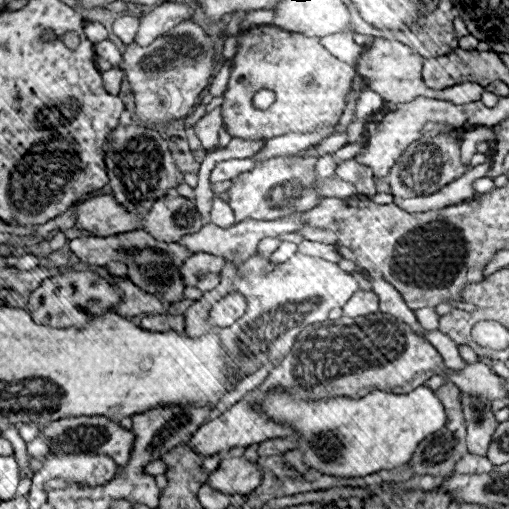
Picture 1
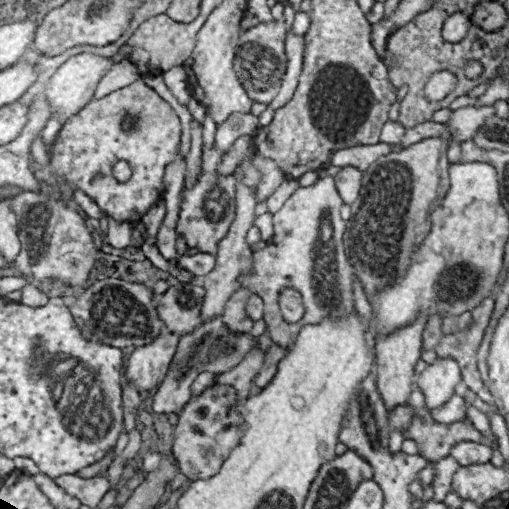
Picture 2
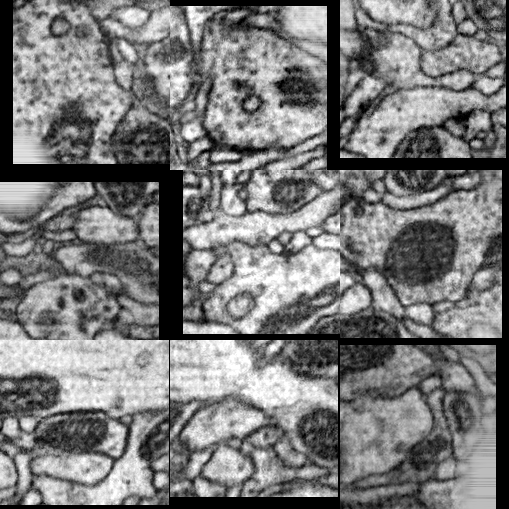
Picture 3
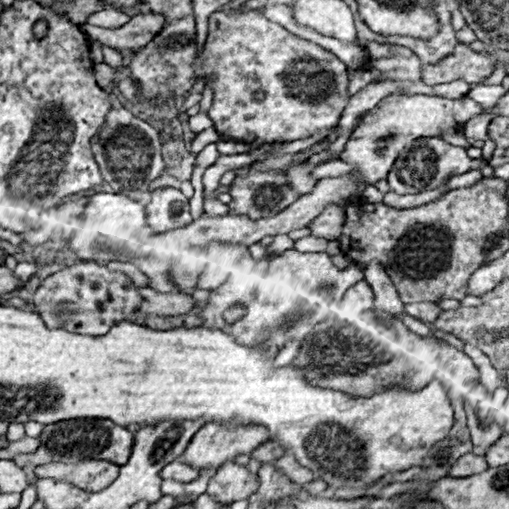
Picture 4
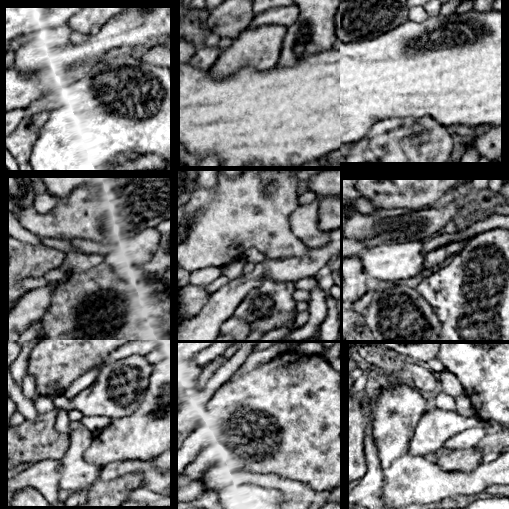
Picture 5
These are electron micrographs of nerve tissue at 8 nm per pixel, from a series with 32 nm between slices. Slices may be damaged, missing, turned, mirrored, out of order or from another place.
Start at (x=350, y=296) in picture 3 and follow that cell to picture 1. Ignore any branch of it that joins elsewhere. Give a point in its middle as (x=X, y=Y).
(x=365, y=303)

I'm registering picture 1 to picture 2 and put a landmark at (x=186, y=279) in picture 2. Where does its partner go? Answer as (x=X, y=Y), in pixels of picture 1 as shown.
(x=200, y=206)

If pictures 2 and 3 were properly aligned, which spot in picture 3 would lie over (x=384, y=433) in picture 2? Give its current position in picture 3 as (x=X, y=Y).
(x=160, y=450)

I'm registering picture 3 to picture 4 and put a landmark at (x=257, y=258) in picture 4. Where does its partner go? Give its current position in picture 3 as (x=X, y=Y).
(x=276, y=253)

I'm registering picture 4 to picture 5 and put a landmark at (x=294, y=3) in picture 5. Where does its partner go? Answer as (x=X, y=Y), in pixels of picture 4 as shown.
(x=164, y=480)

